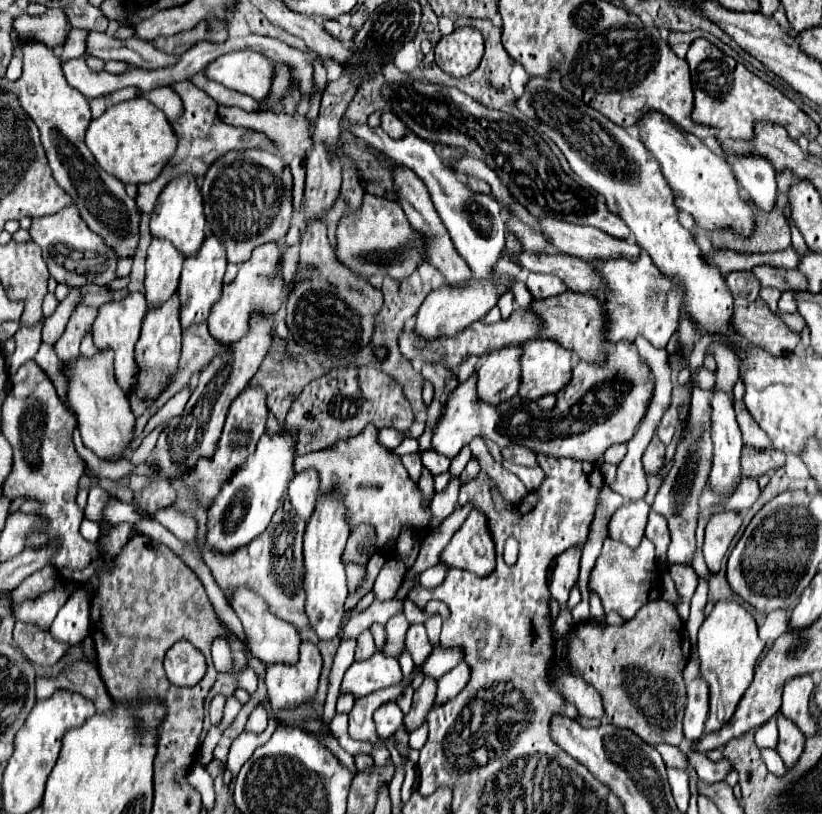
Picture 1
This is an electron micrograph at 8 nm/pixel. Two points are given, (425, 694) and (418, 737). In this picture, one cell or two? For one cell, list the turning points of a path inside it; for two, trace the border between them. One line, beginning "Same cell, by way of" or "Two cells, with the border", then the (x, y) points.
Two cells, with the border (410, 732), (414, 730), (414, 728), (420, 726), (420, 724), (422, 724), (422, 722), (425, 719), (427, 719)

